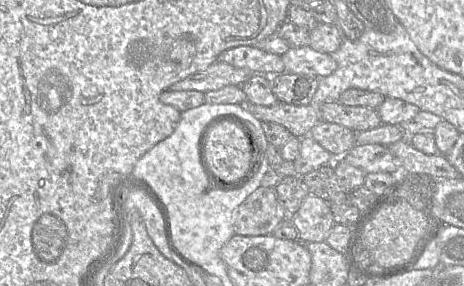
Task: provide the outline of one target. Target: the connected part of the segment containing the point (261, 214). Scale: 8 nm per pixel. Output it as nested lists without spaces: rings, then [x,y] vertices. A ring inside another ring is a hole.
[[[260,186],[237,208],[234,232],[242,236],[269,235],[283,221],[275,188]]]

